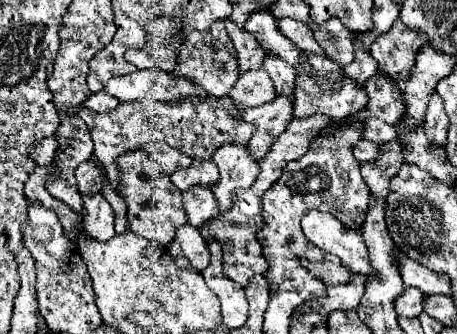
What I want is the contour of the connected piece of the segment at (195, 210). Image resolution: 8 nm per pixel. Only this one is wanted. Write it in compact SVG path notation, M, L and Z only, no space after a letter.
M195 184L183 192L189 224L195 228L199 228L207 218L215 218L219 212L219 202L215 200L213 186L215 184Z

